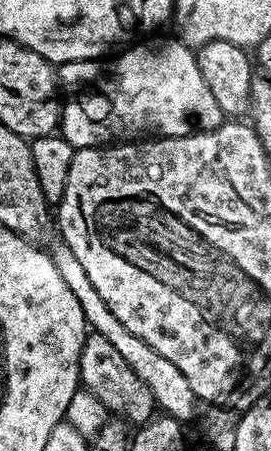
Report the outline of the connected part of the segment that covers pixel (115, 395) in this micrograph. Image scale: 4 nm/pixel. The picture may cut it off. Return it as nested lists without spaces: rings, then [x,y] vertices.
[[[91,332],[83,339],[81,358],[79,360],[79,380],[82,389],[103,405],[104,411],[113,413],[122,421],[138,428],[144,426],[150,418],[156,417],[157,407],[153,400],[153,392],[145,388],[145,384],[137,377],[137,372],[125,364],[121,352],[105,340],[105,336]]]

